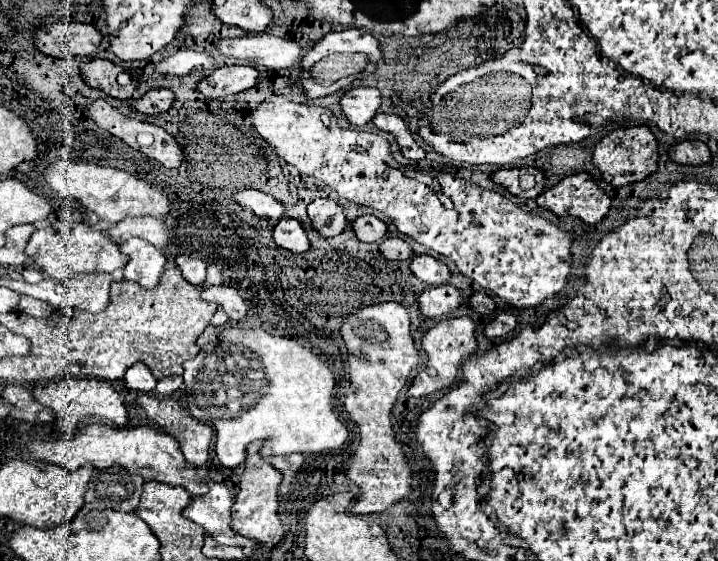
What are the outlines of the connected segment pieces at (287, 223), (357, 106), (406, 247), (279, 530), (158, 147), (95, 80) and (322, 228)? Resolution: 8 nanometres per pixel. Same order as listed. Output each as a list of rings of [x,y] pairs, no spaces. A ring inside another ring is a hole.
[[[282,218],[274,228],[274,242],[292,252],[306,252],[310,248],[310,240],[306,236],[304,226],[296,218]]]
[[[358,86],[358,88],[348,90],[342,96],[340,104],[342,104],[344,114],[354,126],[366,126],[378,114],[378,108],[382,104],[382,94],[378,88]]]
[[[386,238],[380,246],[380,252],[388,260],[410,260],[414,256],[412,246],[402,238]]]
[[[252,442],[246,450],[248,456],[244,462],[244,472],[240,474],[240,494],[232,506],[232,528],[238,534],[254,538],[262,544],[278,544],[284,536],[284,526],[278,518],[278,486],[282,482],[282,472],[264,460],[260,448],[262,442]]]
[[[96,100],[94,104],[88,106],[90,110],[90,118],[100,126],[104,128],[106,132],[118,136],[120,140],[124,140],[130,148],[134,150],[140,150],[144,152],[146,156],[162,162],[166,168],[178,168],[184,160],[184,148],[178,144],[178,140],[168,132],[164,130],[162,126],[156,126],[156,124],[150,124],[150,122],[142,122],[142,120],[136,120],[136,118],[126,118],[118,108],[110,106],[108,100]]]
[[[94,58],[86,64],[82,64],[82,78],[92,86],[92,88],[98,88],[102,92],[106,92],[108,96],[114,96],[114,98],[130,98],[136,88],[138,88],[138,80],[134,80],[132,84],[128,86],[120,86],[116,82],[116,76],[122,68],[110,60],[104,60],[104,58]]]
[[[328,196],[326,198],[316,198],[314,202],[310,202],[308,216],[312,218],[312,222],[314,222],[314,226],[316,226],[316,230],[320,232],[322,238],[338,236],[348,226],[342,204],[328,198]]]

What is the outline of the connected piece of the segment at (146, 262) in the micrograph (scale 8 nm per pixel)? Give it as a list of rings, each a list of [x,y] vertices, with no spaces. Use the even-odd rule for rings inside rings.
[[[138,238],[126,240],[120,248],[130,256],[130,262],[124,266],[124,278],[138,282],[144,288],[158,286],[158,278],[166,266],[166,256],[150,242]]]

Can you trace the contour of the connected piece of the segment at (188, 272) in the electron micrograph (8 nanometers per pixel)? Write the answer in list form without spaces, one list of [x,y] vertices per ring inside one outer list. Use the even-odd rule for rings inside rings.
[[[176,256],[176,264],[182,268],[182,274],[192,284],[204,284],[206,278],[206,262],[196,260],[192,256]]]

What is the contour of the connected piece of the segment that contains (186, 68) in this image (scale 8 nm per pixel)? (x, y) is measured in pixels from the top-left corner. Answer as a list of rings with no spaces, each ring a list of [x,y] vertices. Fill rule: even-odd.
[[[180,50],[174,56],[162,58],[156,64],[156,74],[168,76],[184,76],[194,70],[208,70],[214,66],[214,56],[206,54],[204,50]]]

